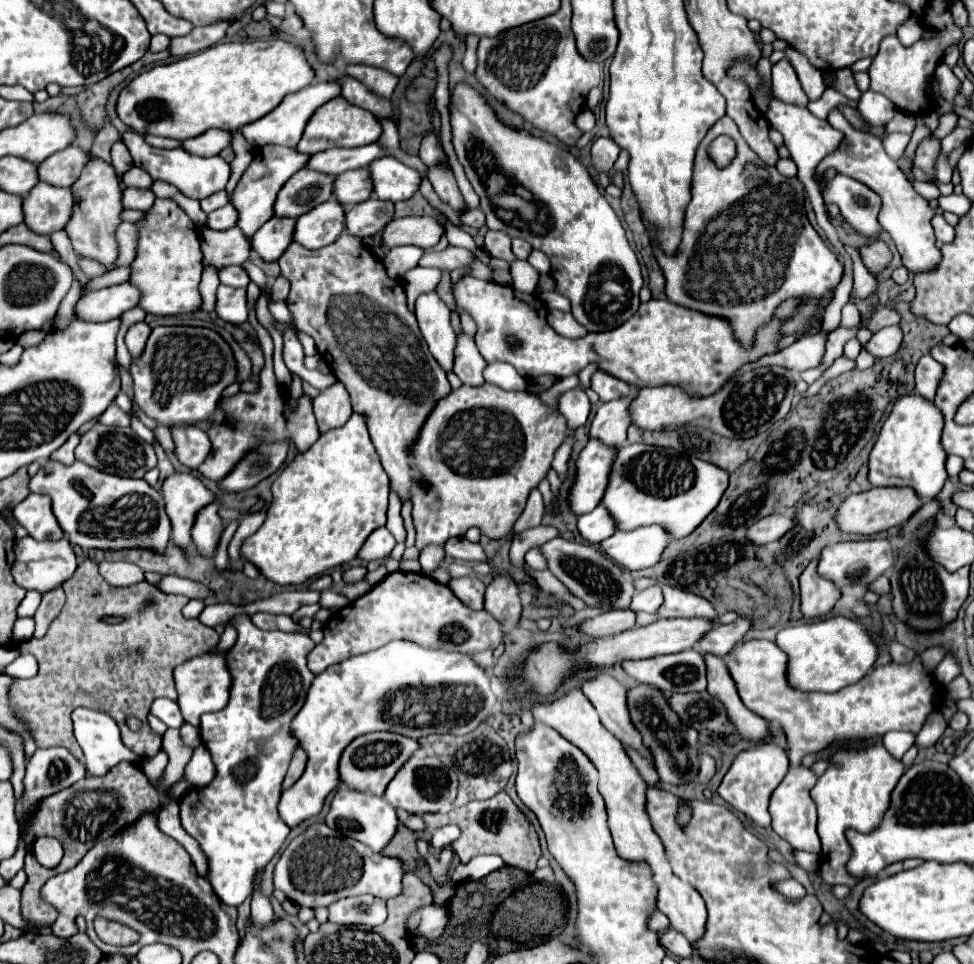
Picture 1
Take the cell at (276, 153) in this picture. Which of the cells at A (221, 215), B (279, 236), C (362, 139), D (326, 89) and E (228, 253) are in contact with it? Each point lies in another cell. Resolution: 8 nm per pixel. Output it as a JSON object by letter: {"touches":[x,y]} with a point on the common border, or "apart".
{"A":{"touches":[235,212]},"B":{"touches":[260,226]},"C":{"touches":[300,152]},"D":{"touches":[274,145]},"E":{"touches":[242,231]}}

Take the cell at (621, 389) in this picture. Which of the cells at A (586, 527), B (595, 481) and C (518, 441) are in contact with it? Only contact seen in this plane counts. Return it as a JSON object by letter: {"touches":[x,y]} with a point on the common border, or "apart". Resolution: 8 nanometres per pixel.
{"A":"apart","B":"apart","C":"apart"}

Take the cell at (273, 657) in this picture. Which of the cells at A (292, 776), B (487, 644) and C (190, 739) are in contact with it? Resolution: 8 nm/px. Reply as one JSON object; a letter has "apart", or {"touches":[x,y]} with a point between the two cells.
{"A":{"touches":[287,768]},"B":{"touches":[306,661]},"C":{"touches":[199,735]}}

